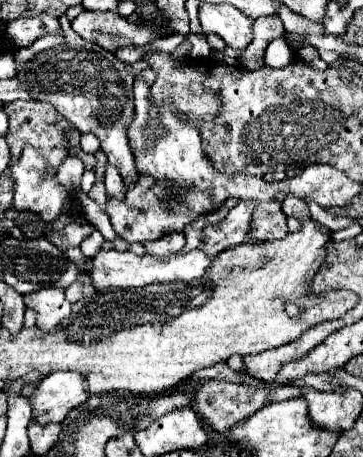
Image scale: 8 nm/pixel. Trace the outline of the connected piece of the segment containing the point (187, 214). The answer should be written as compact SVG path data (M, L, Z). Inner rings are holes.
M139 174L137 182L131 188L125 188L125 198L117 200L107 196L107 214L111 218L113 230L125 242L147 242L159 240L173 232L183 232L185 226L195 222L199 216L207 216L209 210L215 208L215 200L211 194L197 190L193 186L181 188L175 184L167 184L165 180L157 180L149 174Z

